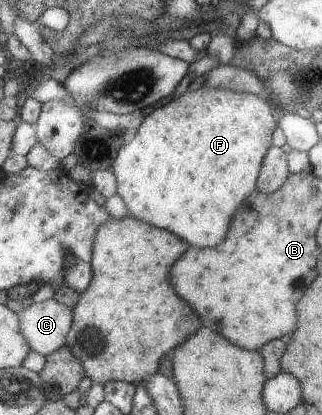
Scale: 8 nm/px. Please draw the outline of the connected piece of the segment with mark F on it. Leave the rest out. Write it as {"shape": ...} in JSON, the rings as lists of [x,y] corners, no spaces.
{"shape":[[[205,85],[197,90],[185,92],[178,99],[155,109],[150,115],[146,116],[138,129],[134,131],[133,141],[130,140],[121,147],[115,165],[111,168],[118,179],[118,194],[125,200],[131,216],[155,225],[155,227],[169,229],[169,231],[177,233],[179,237],[183,237],[191,245],[217,247],[219,243],[225,241],[227,231],[229,231],[229,227],[231,227],[234,220],[234,215],[238,212],[242,203],[258,189],[258,179],[262,172],[262,165],[271,146],[273,146],[273,133],[275,133],[277,126],[273,107],[271,107],[271,103],[267,101],[265,95],[236,92],[225,88],[210,88]]]}

